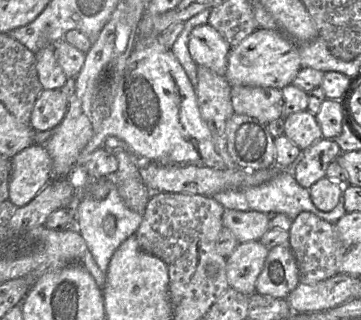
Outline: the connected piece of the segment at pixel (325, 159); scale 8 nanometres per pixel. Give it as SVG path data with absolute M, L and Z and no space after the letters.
M321 138L309 148L302 151L300 158L292 168L284 170L291 170L298 184L304 188L310 189L313 184L326 176L328 166L336 160L341 153L341 148L335 140Z

